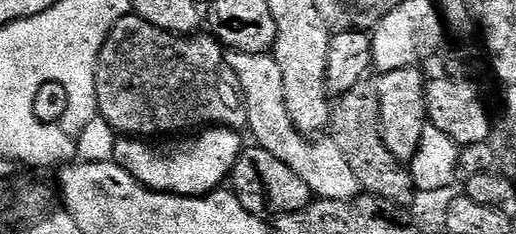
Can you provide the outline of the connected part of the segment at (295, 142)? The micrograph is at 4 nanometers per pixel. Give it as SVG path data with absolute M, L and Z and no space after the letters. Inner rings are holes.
M226 49L226 62L238 80L242 91L242 104L246 107L248 132L264 151L272 151L280 163L288 163L304 183L308 183L311 194L323 201L350 201L359 196L360 188L352 170L345 162L344 154L328 135L307 139L289 118L284 101L284 82L279 64L270 53L245 53Z

